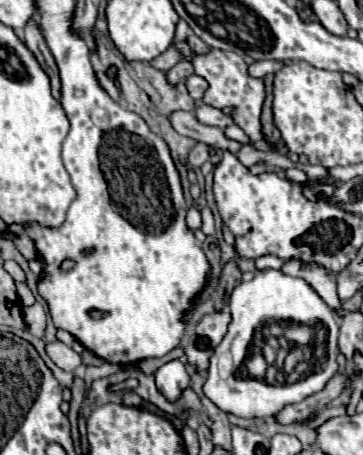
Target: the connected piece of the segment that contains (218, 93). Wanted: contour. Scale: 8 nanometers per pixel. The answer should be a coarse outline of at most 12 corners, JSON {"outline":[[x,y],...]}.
{"outline":[[230,51],[194,55],[208,81],[202,101],[232,109],[234,123],[260,151],[288,153],[262,133],[264,79]]}

